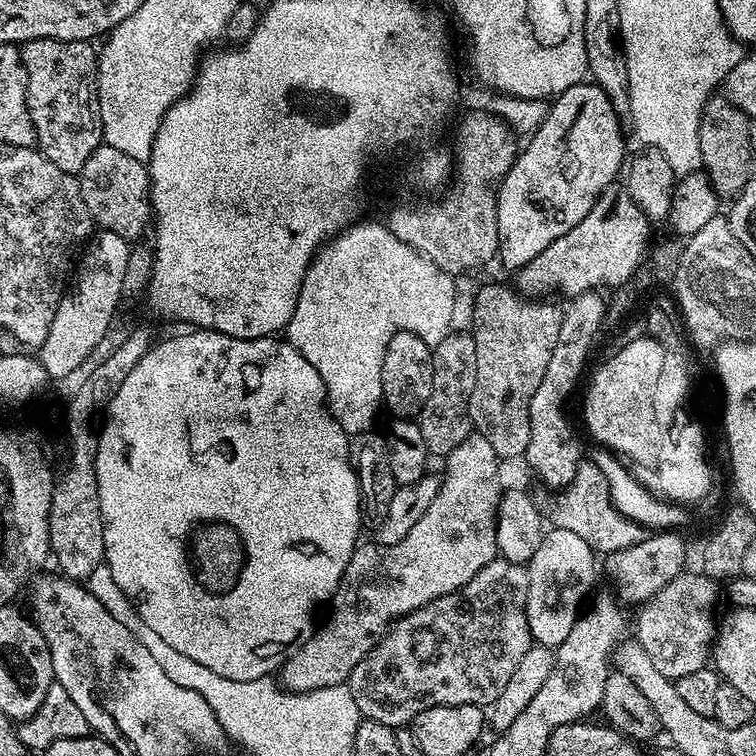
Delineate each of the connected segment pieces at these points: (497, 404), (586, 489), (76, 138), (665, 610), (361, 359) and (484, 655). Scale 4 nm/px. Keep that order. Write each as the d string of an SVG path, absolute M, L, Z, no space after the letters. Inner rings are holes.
M484 284L476 292L470 335L478 350L478 374L474 394L470 394L468 413L473 429L490 442L497 457L523 457L530 446L530 398L534 398L534 390L538 390L538 382L542 382L542 374L546 374L546 366L550 366L550 354L554 354L564 317L564 308L552 302L548 298L529 298L515 287L508 285L507 288L504 284Z
M581 459L574 478L557 496L560 497L552 508L552 516L556 519L553 520L555 527L574 530L574 534L578 534L578 538L583 538L597 553L607 554L614 550L622 550L626 546L634 546L646 535L644 528L630 518L624 517L614 507L607 490L606 478L591 459Z
M38 38L37 40L26 40L19 45L20 57L24 63L26 70L26 82L28 83L28 109L30 110L30 118L34 122L34 130L36 131L36 144L39 151L44 153L46 158L50 158L50 162L54 162L54 166L58 166L58 170L66 170L73 174L79 174L82 166L86 166L86 158L90 158L90 154L94 154L96 147L102 143L102 129L98 119L98 108L94 101L98 96L98 52L97 49L87 40L51 40L50 38Z
M685 570L678 574L658 594L654 594L648 600L645 600L640 612L636 616L635 639L639 640L642 650L654 658L654 666L662 673L667 680L675 681L686 674L691 674L694 670L702 670L709 663L710 649L714 643L714 637L718 632L717 617L712 617L712 607L716 604L717 581L712 577L701 574L699 571L691 572Z
M353 223L343 232L336 233L312 259L286 329L288 343L299 350L314 370L318 370L328 392L328 409L349 437L369 431L375 425L372 423L376 415L382 412L383 355L394 334L413 332L424 343L434 346L453 331L452 319L456 316L457 281L449 272L434 266L434 262L430 262L417 248L394 238L392 231L383 223L360 223Z
M497 556L486 562L486 566L482 566L482 570L456 592L434 598L421 608L399 616L384 637L368 651L366 658L354 666L346 681L350 694L354 694L354 702L358 702L361 717L395 730L411 725L419 712L434 706L493 704L498 694L502 694L506 682L510 682L526 650L530 650L534 643L530 622L526 622L527 597L527 567Z

